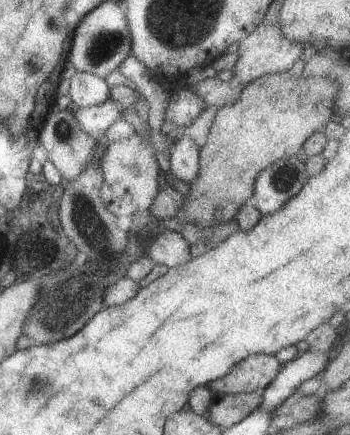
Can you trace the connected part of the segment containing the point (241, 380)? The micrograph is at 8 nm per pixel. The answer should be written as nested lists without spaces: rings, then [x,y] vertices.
[[[254,354],[235,363],[230,371],[207,386],[215,397],[254,392],[265,388],[282,369],[275,355]]]

